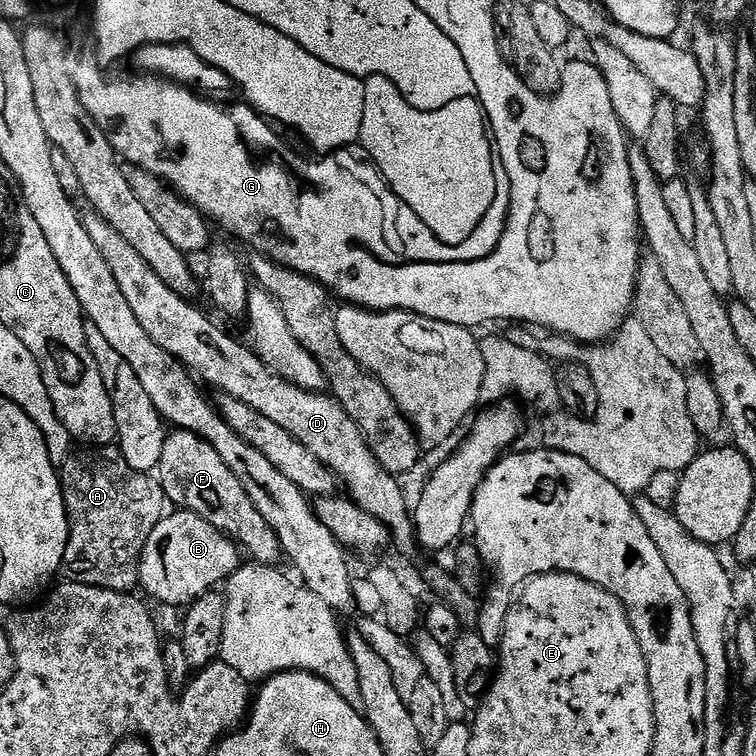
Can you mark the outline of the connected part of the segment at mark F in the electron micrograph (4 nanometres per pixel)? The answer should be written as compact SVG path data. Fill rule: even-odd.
M172 430L165 435L158 479L167 503L177 509L198 514L223 536L228 537L249 561L279 565L282 560L280 543L274 530L262 518L258 506L250 502L250 494L242 490L242 482L234 478L230 466L208 442L192 432Z

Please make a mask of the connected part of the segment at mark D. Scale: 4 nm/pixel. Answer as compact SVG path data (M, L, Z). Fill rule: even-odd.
M88 210L83 213L82 219L86 226L86 234L90 234L90 242L94 242L94 246L98 246L102 258L106 258L106 266L110 266L110 274L114 274L114 282L118 282L118 287L122 289L122 294L126 297L130 310L134 310L135 316L138 317L142 330L146 330L146 334L150 334L150 338L154 338L154 342L158 342L158 346L162 346L162 350L166 350L166 354L170 354L179 364L184 365L193 377L199 378L201 381L204 379L210 387L217 388L217 393L230 398L238 398L238 402L246 402L246 406L250 406L250 410L258 410L258 414L263 414L266 418L270 418L270 422L282 426L282 430L286 430L286 434L290 434L298 442L302 442L302 446L306 446L306 450L310 450L310 454L314 454L314 458L318 462L326 465L337 476L341 485L346 486L347 495L362 510L377 518L388 528L393 549L396 548L406 558L412 558L417 553L419 554L420 547L416 540L413 515L410 511L410 504L407 504L399 485L401 484L399 479L391 477L384 471L384 467L380 465L378 458L374 458L370 446L362 438L358 426L336 399L328 394L307 392L304 388L299 388L283 380L277 372L273 372L271 368L267 368L261 362L259 356L247 343L239 344L226 329L219 328L202 309L195 308L189 299L170 290L158 278L158 274L154 274L154 270L150 270L150 266L134 250L134 246L130 246L130 242L126 242L126 238L122 238L122 234L118 234L118 230L114 230L114 226L110 226L110 222L106 222L106 218Z

